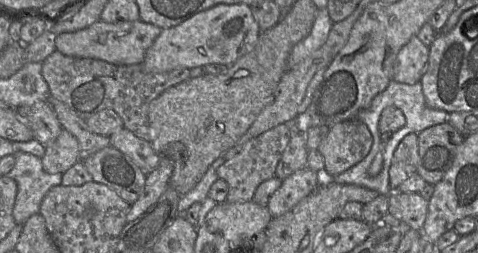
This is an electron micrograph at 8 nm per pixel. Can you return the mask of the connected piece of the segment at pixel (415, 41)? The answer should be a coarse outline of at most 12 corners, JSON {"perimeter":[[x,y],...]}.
{"perimeter":[[411,37],[397,54],[392,80],[420,82],[429,46]]}

